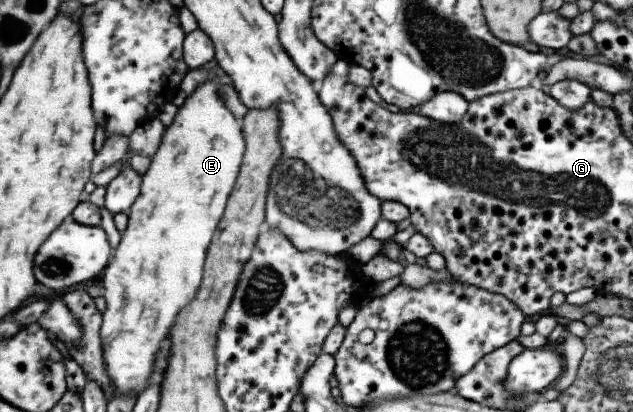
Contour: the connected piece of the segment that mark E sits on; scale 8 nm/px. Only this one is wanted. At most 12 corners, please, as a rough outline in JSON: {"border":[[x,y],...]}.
{"border":[[186,97],[101,279],[118,395],[147,389],[246,153]]}

